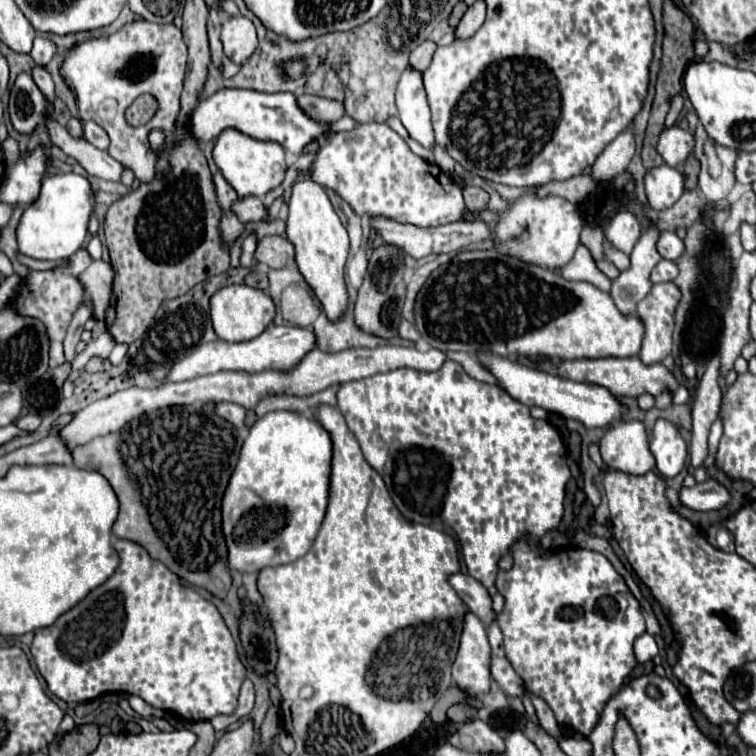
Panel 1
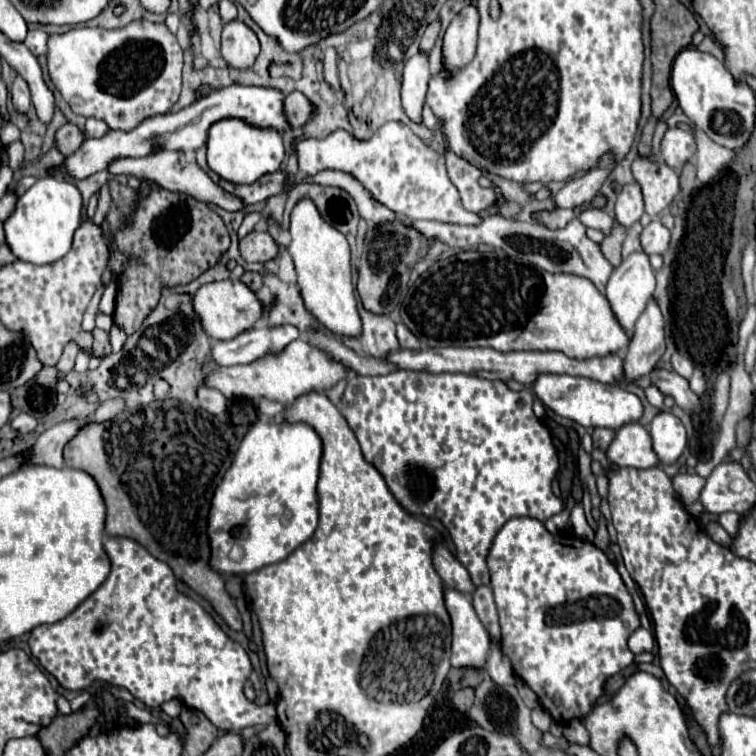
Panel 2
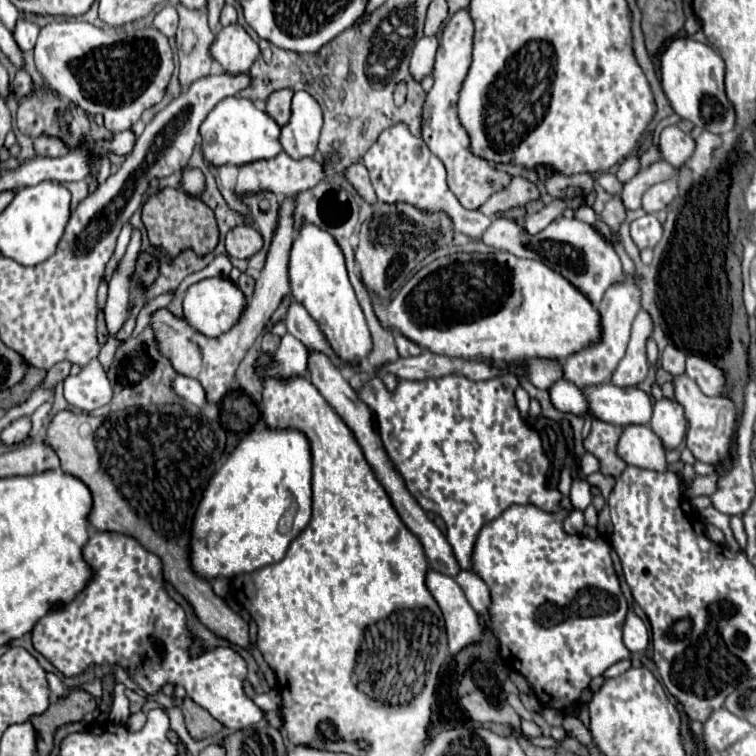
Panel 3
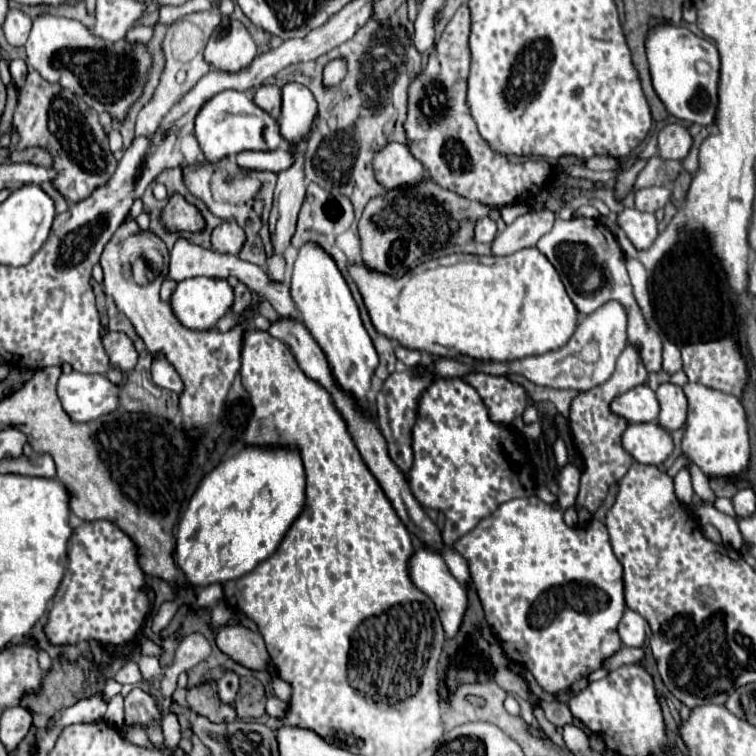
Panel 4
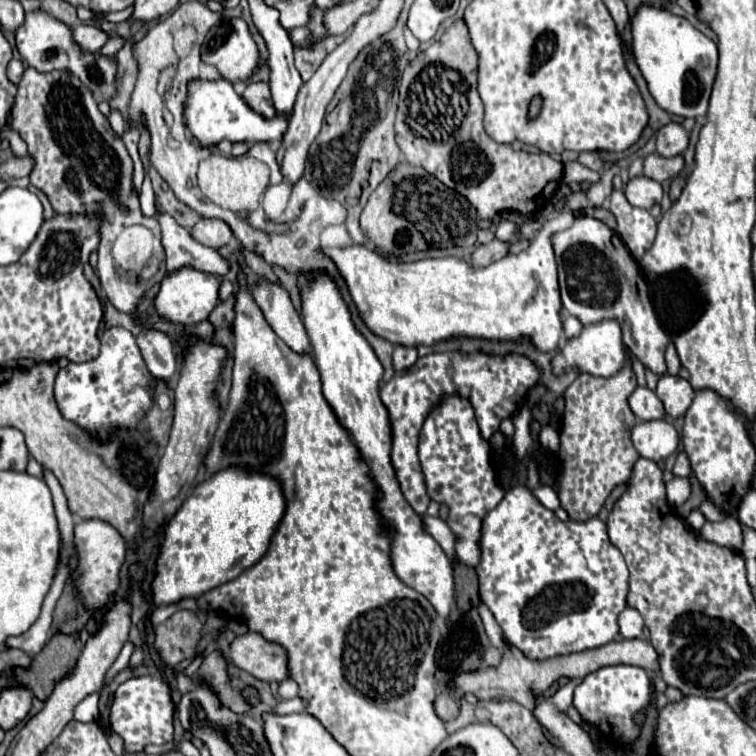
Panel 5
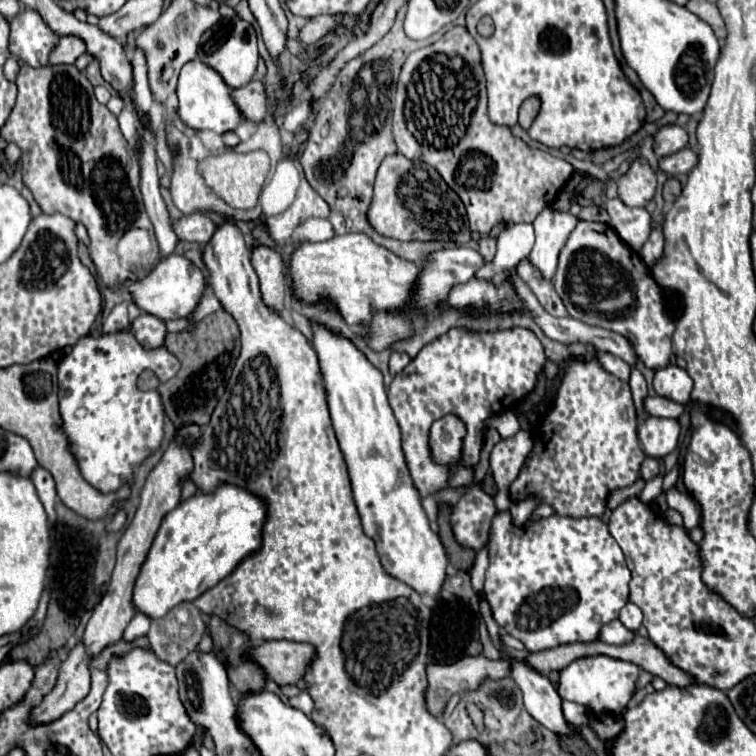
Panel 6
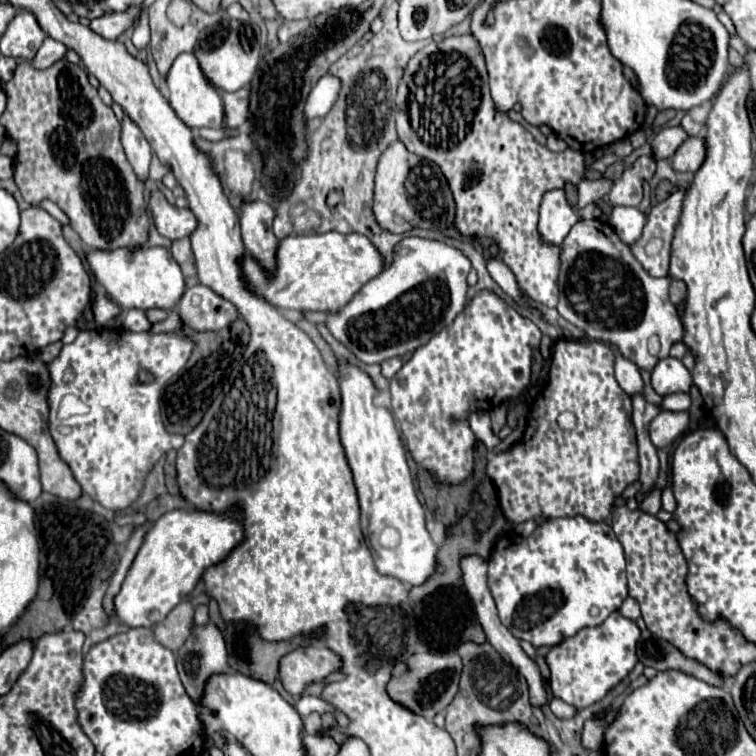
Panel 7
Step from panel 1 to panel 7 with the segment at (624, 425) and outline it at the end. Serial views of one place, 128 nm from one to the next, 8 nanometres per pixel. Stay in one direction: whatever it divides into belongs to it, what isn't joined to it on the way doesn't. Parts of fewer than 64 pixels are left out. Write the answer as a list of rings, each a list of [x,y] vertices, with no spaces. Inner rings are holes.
[[[660,412],[650,424],[650,438],[656,448],[670,446],[690,424],[688,412]]]

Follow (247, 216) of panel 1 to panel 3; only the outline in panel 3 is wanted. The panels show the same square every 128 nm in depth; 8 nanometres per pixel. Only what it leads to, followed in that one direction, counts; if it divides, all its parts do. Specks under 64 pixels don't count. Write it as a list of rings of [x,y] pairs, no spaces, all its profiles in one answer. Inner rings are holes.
[[[186,170],[182,176],[182,186],[186,194],[200,194],[204,190],[204,176],[200,170]]]

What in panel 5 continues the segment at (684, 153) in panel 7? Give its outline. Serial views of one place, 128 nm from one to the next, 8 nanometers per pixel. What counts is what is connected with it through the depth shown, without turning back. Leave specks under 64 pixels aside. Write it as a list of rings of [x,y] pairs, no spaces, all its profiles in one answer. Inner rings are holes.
[[[650,154],[646,156],[644,162],[644,176],[662,182],[668,178],[678,176],[678,172],[684,168],[684,158],[682,156],[674,156],[674,158],[662,158],[658,154]]]

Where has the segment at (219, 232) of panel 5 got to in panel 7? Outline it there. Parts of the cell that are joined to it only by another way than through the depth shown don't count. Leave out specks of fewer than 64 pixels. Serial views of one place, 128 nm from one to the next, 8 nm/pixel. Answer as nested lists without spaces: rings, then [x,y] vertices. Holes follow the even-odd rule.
[[[154,190],[150,194],[148,212],[152,212],[152,220],[154,220],[158,234],[168,240],[190,236],[196,228],[194,214],[188,208],[178,208],[170,204],[160,190]]]

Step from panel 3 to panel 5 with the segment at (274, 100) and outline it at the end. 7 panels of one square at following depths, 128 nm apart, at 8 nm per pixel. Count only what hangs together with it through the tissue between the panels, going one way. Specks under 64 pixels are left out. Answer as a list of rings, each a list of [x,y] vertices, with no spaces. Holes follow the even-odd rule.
[[[266,82],[248,84],[246,90],[242,92],[242,98],[246,100],[246,104],[254,112],[260,112],[260,116],[264,116],[266,120],[276,116],[276,110],[274,110],[274,104],[272,104],[272,96],[270,96],[270,86]]]

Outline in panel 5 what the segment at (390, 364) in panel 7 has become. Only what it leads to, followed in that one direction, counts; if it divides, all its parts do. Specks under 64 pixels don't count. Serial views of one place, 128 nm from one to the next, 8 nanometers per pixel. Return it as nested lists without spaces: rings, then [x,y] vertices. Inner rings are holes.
[[[396,346],[392,354],[392,366],[394,370],[406,370],[418,360],[414,346]]]

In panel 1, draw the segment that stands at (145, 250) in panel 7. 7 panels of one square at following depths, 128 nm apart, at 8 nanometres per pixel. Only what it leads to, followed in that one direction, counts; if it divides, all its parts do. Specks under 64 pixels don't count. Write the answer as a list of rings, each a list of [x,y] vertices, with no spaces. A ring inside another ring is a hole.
[[[230,284],[220,288],[210,296],[210,318],[214,332],[220,340],[226,342],[246,342],[256,338],[266,330],[268,324],[274,322],[274,302],[268,294],[264,294],[258,288],[250,288],[246,284]]]

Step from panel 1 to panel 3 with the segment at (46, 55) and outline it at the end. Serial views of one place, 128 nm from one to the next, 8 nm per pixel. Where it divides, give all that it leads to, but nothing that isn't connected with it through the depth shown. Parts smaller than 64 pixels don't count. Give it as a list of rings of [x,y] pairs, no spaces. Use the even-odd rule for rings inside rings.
[[[20,18],[16,22],[16,28],[12,30],[12,36],[14,36],[16,44],[20,44],[22,50],[32,50],[36,44],[36,38],[38,38],[38,30],[40,28],[34,22]]]

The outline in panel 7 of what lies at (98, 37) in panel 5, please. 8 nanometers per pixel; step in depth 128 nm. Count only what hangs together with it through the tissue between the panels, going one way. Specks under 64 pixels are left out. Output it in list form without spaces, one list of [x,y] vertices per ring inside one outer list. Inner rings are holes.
[[[44,38],[44,44],[38,48],[36,56],[32,58],[32,66],[38,68],[38,70],[44,70],[44,68],[50,68],[54,62],[62,60],[64,54],[66,54],[66,46],[58,40],[52,40],[52,38]]]

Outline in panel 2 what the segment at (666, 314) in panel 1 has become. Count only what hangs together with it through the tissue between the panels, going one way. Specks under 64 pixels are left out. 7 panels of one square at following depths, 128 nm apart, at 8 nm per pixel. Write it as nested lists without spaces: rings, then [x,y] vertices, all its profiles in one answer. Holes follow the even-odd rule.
[[[650,300],[646,310],[636,320],[634,336],[624,354],[624,382],[636,382],[652,372],[666,350],[664,320],[656,300]]]

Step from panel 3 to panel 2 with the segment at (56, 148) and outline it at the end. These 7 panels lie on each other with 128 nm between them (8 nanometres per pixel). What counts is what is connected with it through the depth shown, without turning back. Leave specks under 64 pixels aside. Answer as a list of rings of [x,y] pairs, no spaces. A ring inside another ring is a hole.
[[[64,124],[64,126],[56,132],[56,148],[58,148],[64,156],[68,156],[68,154],[72,154],[74,150],[78,150],[78,146],[82,144],[82,140],[84,140],[84,136],[82,136],[82,132],[80,132],[74,124]]]

